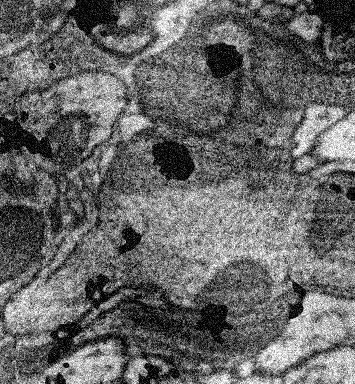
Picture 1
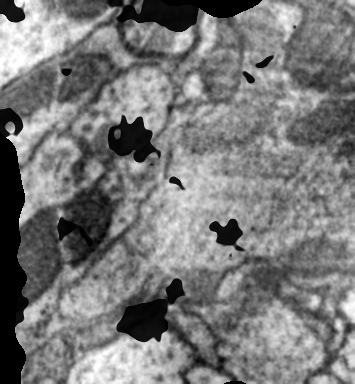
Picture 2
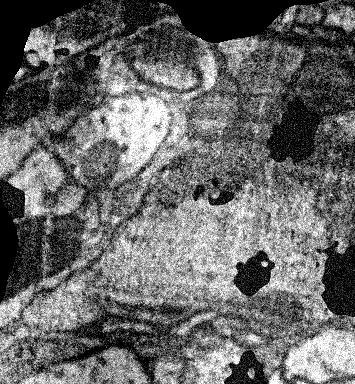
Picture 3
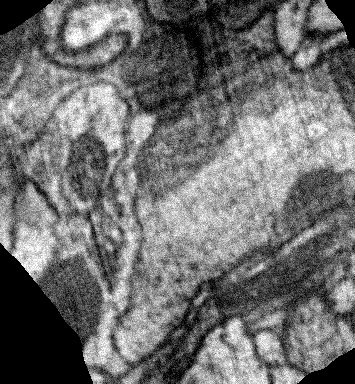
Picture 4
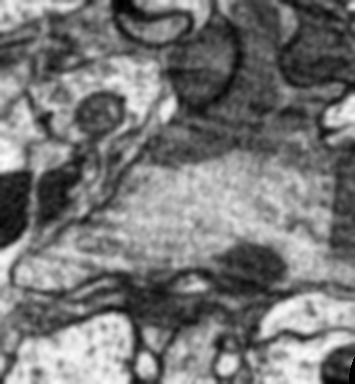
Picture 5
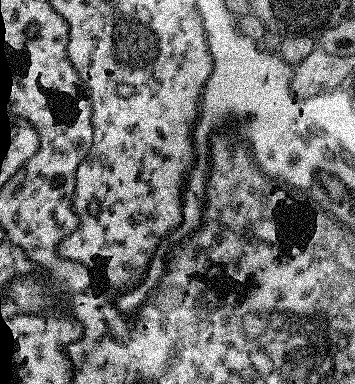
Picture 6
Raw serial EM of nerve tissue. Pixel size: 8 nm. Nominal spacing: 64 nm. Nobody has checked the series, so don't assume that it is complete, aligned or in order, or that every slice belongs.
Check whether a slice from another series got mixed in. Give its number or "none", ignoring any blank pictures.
6

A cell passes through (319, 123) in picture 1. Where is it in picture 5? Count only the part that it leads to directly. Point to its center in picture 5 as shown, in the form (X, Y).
(352, 109)

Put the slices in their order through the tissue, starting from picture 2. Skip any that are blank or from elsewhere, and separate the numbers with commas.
2, 3, 5, 4, 1

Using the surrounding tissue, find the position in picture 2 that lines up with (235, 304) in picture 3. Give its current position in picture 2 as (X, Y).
(260, 269)

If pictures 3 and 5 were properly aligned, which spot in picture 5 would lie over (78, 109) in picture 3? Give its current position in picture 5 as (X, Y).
(69, 64)

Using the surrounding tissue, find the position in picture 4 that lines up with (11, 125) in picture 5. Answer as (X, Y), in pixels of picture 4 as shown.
(37, 221)

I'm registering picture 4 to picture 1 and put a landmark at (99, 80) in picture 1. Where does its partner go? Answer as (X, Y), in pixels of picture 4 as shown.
(87, 99)

